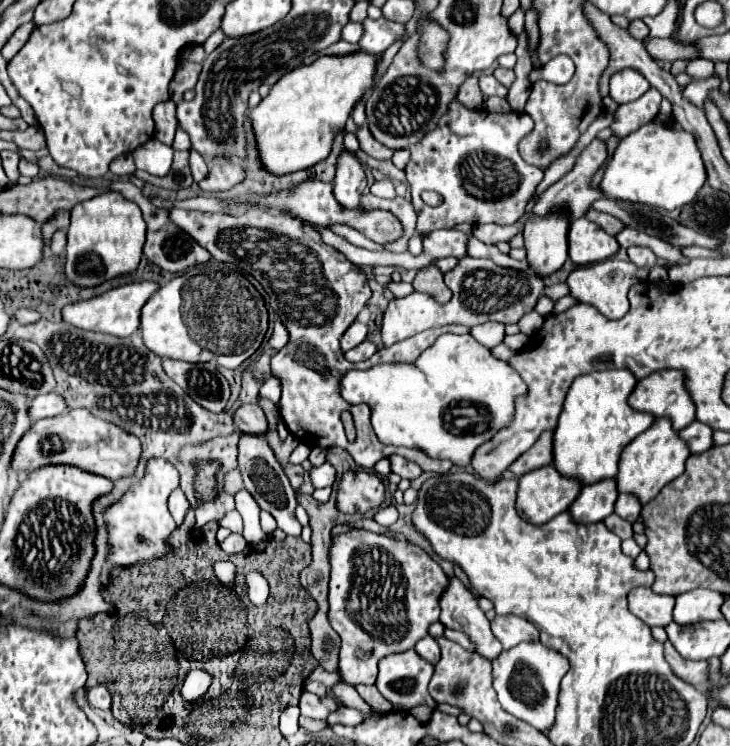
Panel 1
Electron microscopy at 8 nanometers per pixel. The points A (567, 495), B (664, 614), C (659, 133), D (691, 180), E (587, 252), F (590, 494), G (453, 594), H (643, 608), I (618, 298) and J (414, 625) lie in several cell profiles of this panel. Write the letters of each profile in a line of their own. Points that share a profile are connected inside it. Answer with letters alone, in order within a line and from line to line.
A
B H
C D
E
F
G
I
J

